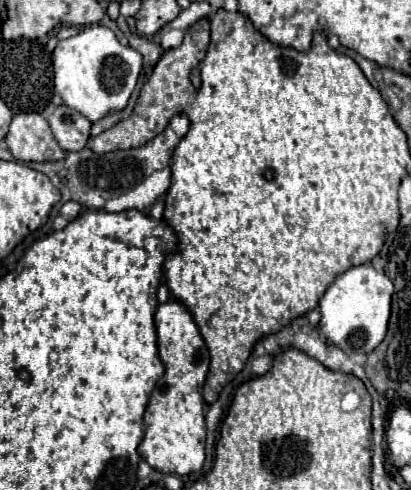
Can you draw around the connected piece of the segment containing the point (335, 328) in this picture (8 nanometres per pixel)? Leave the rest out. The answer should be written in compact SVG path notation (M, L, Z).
M364 263L358 267L350 267L340 273L334 283L326 289L320 299L320 329L322 333L344 353L368 353L372 351L386 335L388 319L390 319L390 299L394 293L392 281L372 267L372 263Z

